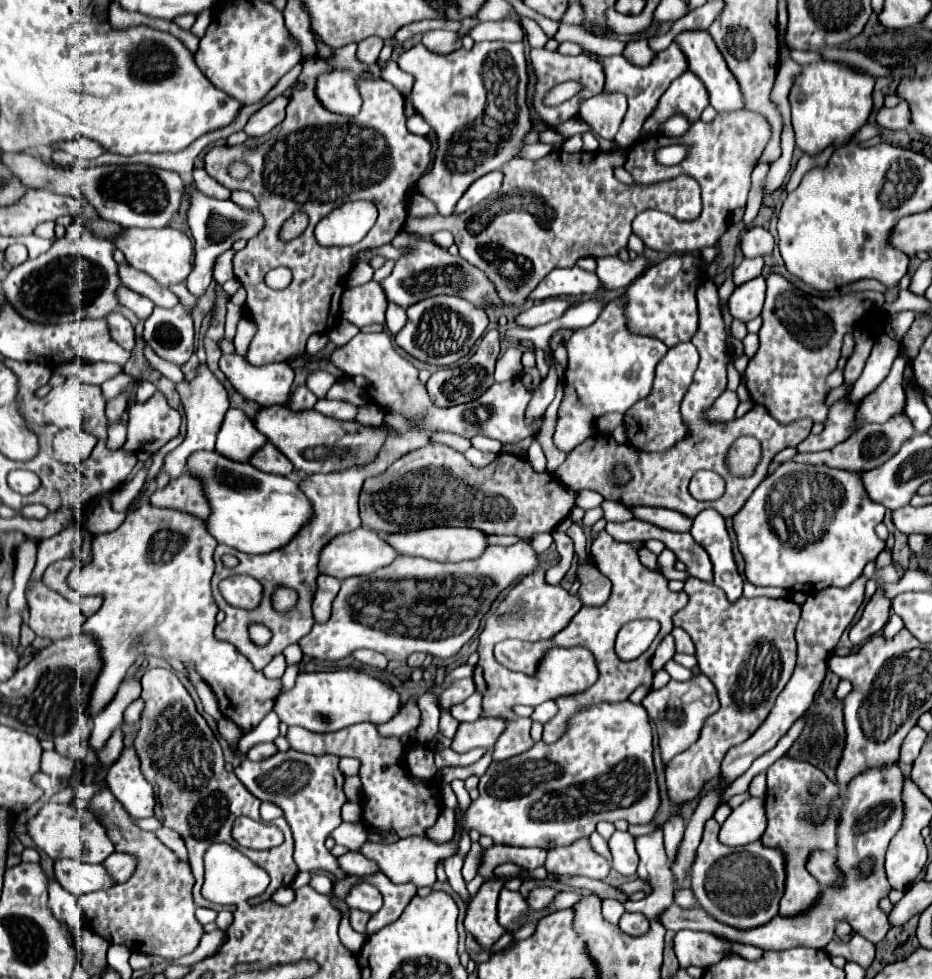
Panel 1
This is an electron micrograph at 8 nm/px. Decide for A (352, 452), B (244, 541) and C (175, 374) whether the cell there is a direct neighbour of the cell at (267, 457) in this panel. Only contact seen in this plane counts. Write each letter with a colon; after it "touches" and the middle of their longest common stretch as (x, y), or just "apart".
A: touches (282, 453)
B: touches (264, 471)
C: apart

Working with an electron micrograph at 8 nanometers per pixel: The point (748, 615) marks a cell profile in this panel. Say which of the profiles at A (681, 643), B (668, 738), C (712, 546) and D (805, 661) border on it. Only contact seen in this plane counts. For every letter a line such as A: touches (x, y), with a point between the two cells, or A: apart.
A: touches (688, 636)
B: touches (706, 719)
C: touches (725, 594)
D: touches (776, 697)

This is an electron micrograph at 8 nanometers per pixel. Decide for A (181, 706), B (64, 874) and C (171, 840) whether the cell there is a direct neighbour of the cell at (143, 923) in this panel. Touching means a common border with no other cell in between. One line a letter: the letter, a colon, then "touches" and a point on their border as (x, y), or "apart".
A: touches (193, 884)
B: touches (98, 891)
C: touches (169, 848)

